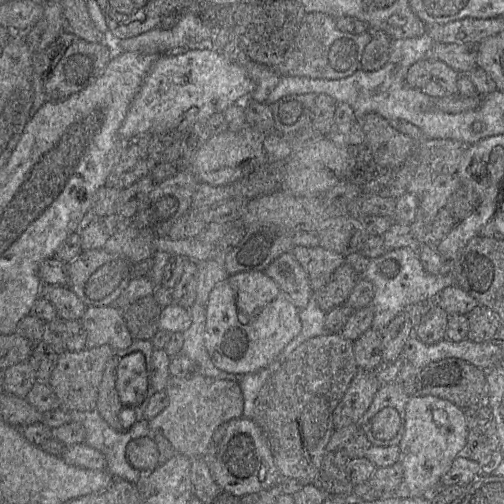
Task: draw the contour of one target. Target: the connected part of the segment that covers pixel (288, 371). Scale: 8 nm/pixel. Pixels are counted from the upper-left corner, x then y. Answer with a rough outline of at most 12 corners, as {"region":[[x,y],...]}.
{"region":[[340,333],[303,342],[252,419],[281,478],[319,486],[358,370]]}

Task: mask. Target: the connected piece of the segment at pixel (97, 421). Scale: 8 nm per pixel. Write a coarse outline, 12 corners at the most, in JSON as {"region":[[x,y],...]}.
{"region":[[68,411],[101,452],[114,479],[136,484],[144,473],[126,458],[126,446],[152,435],[142,419],[117,432],[98,411]]}

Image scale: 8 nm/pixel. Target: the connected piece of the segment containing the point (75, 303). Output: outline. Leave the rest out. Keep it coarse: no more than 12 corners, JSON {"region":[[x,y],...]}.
{"region":[[44,284],[40,297],[58,318],[80,321],[87,308],[67,286]]}

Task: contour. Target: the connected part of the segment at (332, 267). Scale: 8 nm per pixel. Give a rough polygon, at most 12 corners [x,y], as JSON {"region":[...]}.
{"region":[[321,246],[291,253],[314,292],[324,287],[344,256]]}

